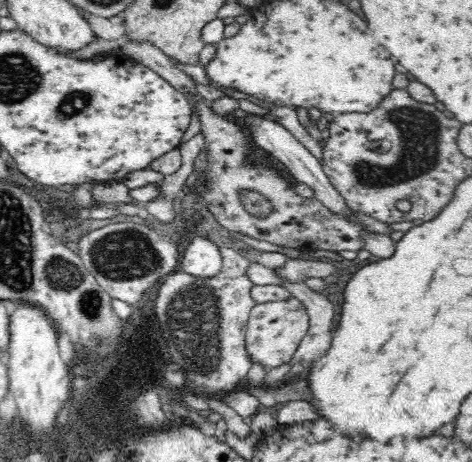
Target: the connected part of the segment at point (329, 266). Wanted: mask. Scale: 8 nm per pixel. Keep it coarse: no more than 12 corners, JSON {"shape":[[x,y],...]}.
{"shape":[[288,259],[274,269],[284,282],[325,279],[335,273],[332,261]]}

